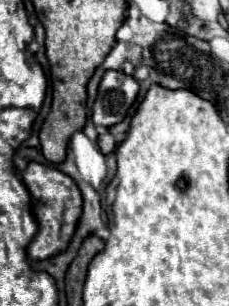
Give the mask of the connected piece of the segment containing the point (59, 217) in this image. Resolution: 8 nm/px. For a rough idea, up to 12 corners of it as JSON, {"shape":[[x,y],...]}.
{"shape":[[31,161],[29,193],[37,203],[39,229],[27,247],[45,261],[69,247],[83,215],[77,183]]}

